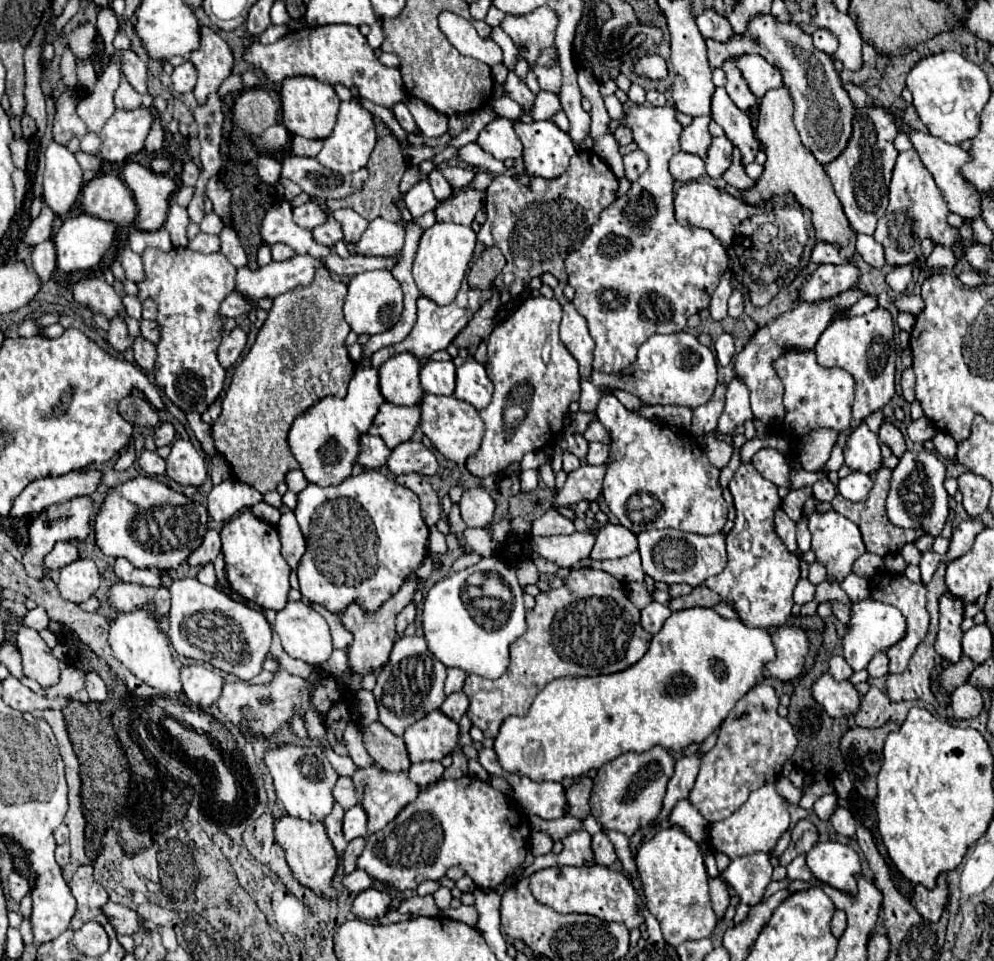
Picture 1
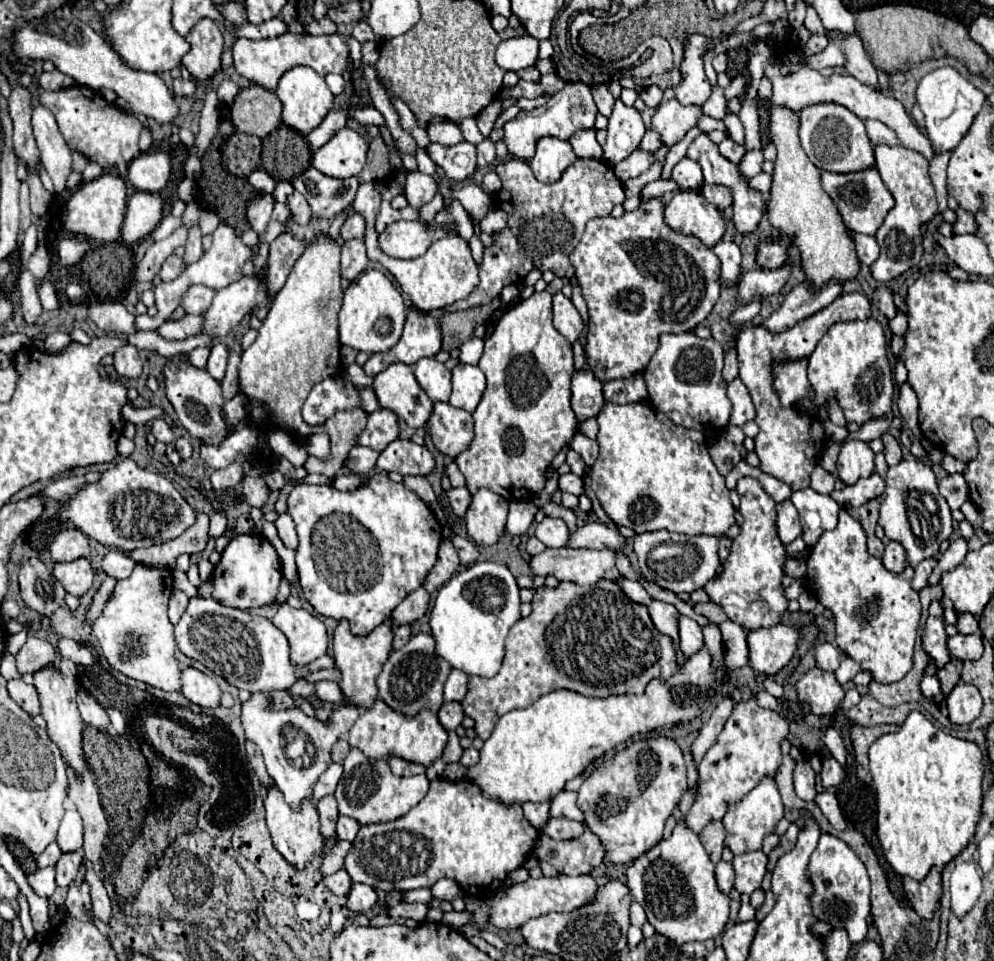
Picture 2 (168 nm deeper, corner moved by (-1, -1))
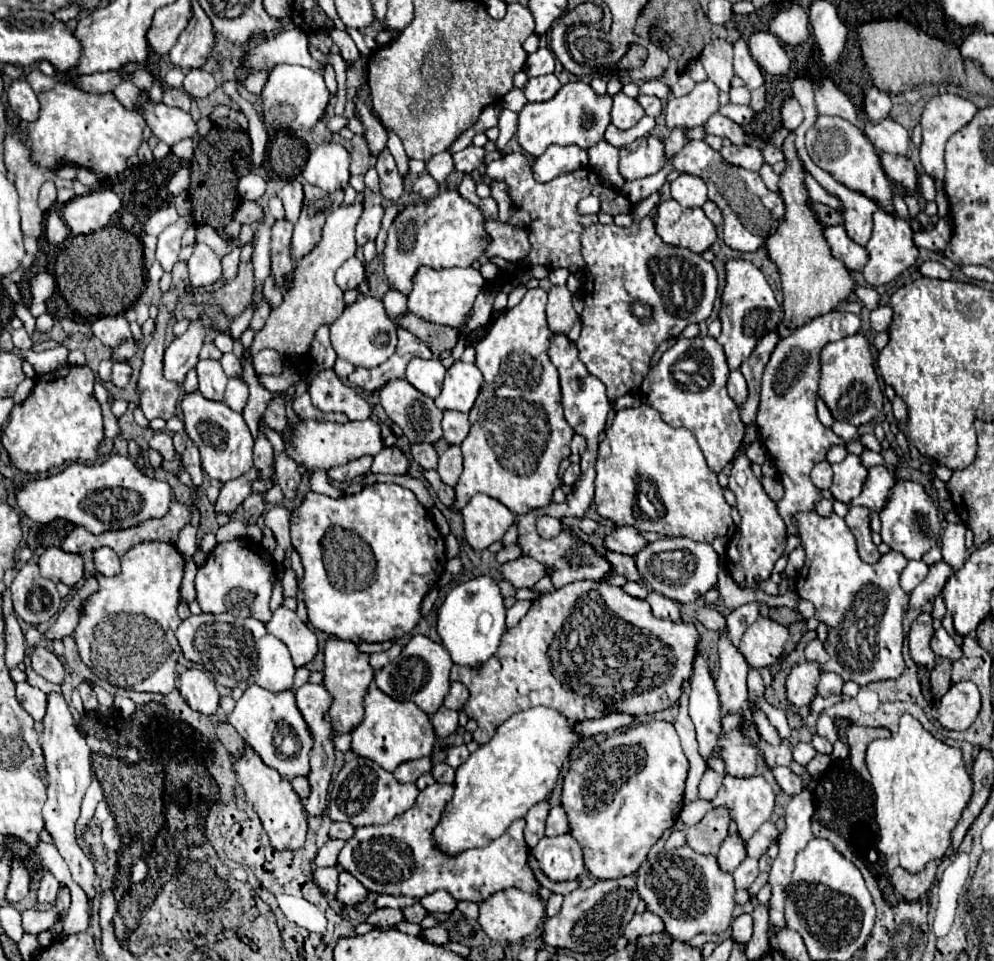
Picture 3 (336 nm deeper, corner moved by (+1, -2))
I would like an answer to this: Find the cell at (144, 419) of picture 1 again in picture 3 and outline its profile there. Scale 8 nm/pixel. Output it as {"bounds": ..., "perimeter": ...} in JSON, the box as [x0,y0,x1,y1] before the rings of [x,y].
{"bounds":[150,431,176,461],"perimeter":[[[156,431],[152,435],[152,439],[150,439],[150,447],[156,449],[156,451],[160,451],[166,461],[172,461],[174,455],[176,455],[174,445],[172,445],[172,437],[166,431]]]}

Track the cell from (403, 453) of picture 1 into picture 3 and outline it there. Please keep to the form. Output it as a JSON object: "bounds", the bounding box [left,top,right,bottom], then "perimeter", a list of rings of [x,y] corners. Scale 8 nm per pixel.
{"bounds":[372,447,408,475],"perimeter":[[[384,447],[372,463],[372,473],[392,473],[404,475],[408,473],[408,457],[398,447]]]}

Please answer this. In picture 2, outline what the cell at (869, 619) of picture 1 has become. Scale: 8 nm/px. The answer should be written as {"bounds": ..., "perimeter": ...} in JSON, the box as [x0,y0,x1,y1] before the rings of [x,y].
{"bounds":[834,656,860,684],"perimeter":[[[842,656],[840,668],[838,668],[834,674],[836,674],[836,680],[838,680],[840,684],[846,684],[846,682],[848,682],[848,680],[852,680],[858,672],[860,672],[858,662],[854,662],[850,656]]]}

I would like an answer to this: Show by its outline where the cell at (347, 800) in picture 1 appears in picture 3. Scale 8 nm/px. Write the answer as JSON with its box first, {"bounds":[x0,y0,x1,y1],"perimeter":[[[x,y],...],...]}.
{"bounds":[292,777,310,801],"perimeter":[[[296,777],[296,779],[292,779],[292,787],[294,787],[294,791],[300,795],[302,801],[308,799],[308,795],[310,795],[310,783],[308,783],[306,777]]]}

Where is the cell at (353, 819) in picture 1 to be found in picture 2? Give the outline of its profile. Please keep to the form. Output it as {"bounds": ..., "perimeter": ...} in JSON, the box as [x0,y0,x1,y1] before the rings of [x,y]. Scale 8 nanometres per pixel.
{"bounds":[336,816,360,842],"perimeter":[[[340,816],[340,818],[338,818],[338,830],[336,830],[336,836],[338,836],[340,840],[352,842],[352,840],[356,838],[358,830],[360,830],[360,824],[358,824],[354,818],[348,818],[348,816]]]}

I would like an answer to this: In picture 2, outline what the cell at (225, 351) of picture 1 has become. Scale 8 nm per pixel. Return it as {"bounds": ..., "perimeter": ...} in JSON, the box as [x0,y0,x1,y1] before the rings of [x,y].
{"bounds":[206,344,228,382],"perimeter":[[[216,344],[212,346],[212,352],[210,352],[210,358],[208,358],[208,364],[206,364],[206,370],[210,372],[210,376],[218,382],[222,382],[224,378],[224,372],[226,372],[226,360],[228,360],[228,346],[224,344]]]}

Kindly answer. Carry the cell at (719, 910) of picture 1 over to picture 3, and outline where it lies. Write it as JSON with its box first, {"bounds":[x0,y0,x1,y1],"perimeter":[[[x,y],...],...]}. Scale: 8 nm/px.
{"bounds":[716,835,746,873],"perimeter":[[[728,835],[720,847],[720,853],[716,855],[718,865],[724,873],[734,873],[734,869],[742,863],[744,857],[746,857],[746,849],[738,835]]]}

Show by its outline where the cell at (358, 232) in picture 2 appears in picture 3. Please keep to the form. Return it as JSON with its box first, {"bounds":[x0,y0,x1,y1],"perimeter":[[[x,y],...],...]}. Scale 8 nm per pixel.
{"bounds":[356,205,384,247],"perimeter":[[[372,205],[366,207],[362,217],[356,223],[356,243],[362,247],[368,241],[374,241],[378,231],[380,231],[380,221],[384,215],[384,207],[382,205]]]}

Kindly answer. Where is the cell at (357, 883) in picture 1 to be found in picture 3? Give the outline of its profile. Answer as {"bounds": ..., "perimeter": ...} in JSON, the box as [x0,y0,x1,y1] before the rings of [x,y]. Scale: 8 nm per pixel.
{"bounds":[314,867,338,895],"perimeter":[[[326,867],[326,869],[316,869],[314,871],[314,881],[324,893],[334,895],[338,891],[338,869],[336,867]]]}

